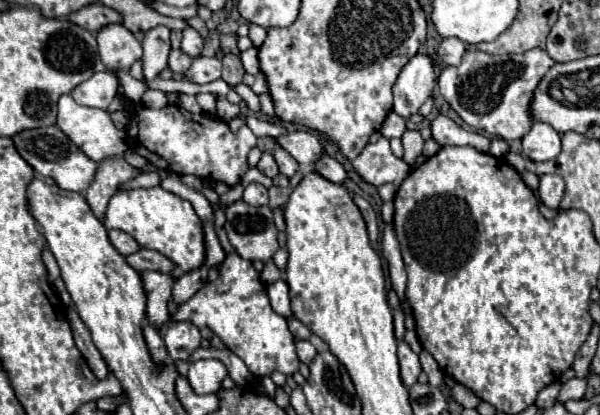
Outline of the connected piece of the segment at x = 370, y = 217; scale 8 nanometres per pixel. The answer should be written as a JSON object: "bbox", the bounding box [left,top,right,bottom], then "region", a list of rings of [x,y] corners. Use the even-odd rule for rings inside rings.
{"bbox":[354,195,380,245],"region":[[[354,195],[354,203],[358,205],[358,209],[360,209],[360,213],[362,213],[364,221],[366,221],[370,243],[372,243],[372,245],[376,245],[376,239],[378,239],[378,233],[380,233],[380,231],[378,231],[378,217],[376,217],[376,213],[374,213],[372,205],[370,205],[366,199],[362,199],[360,195]]]}

